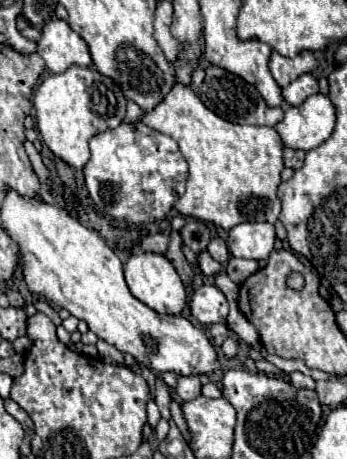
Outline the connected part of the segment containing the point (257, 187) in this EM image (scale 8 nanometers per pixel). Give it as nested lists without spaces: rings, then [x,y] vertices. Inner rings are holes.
[[[179,82],[151,112],[143,112],[139,122],[171,136],[189,164],[187,190],[175,202],[183,216],[213,222],[225,230],[243,222],[277,222],[281,214],[277,186],[283,170],[283,144],[275,128],[231,124],[215,116],[189,86]]]

